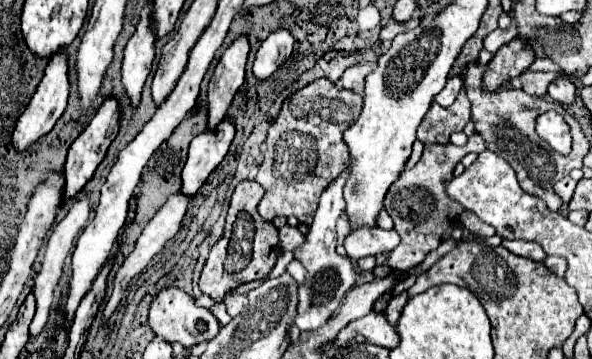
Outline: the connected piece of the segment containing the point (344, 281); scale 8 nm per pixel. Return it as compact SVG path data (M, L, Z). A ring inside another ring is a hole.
M348 162L344 172L336 180L332 180L328 184L328 188L324 190L324 194L320 198L320 206L314 214L314 222L312 222L310 232L306 236L306 242L300 250L294 252L294 258L298 258L308 270L306 284L300 286L300 292L298 292L300 302L298 302L298 316L294 320L294 324L300 328L300 332L320 328L338 310L346 292L354 286L354 266L352 266L352 262L348 258L342 258L342 256L336 254L336 222L340 218L340 212L346 210L344 186L346 186L346 180L352 172L350 166L352 166L352 162Z

